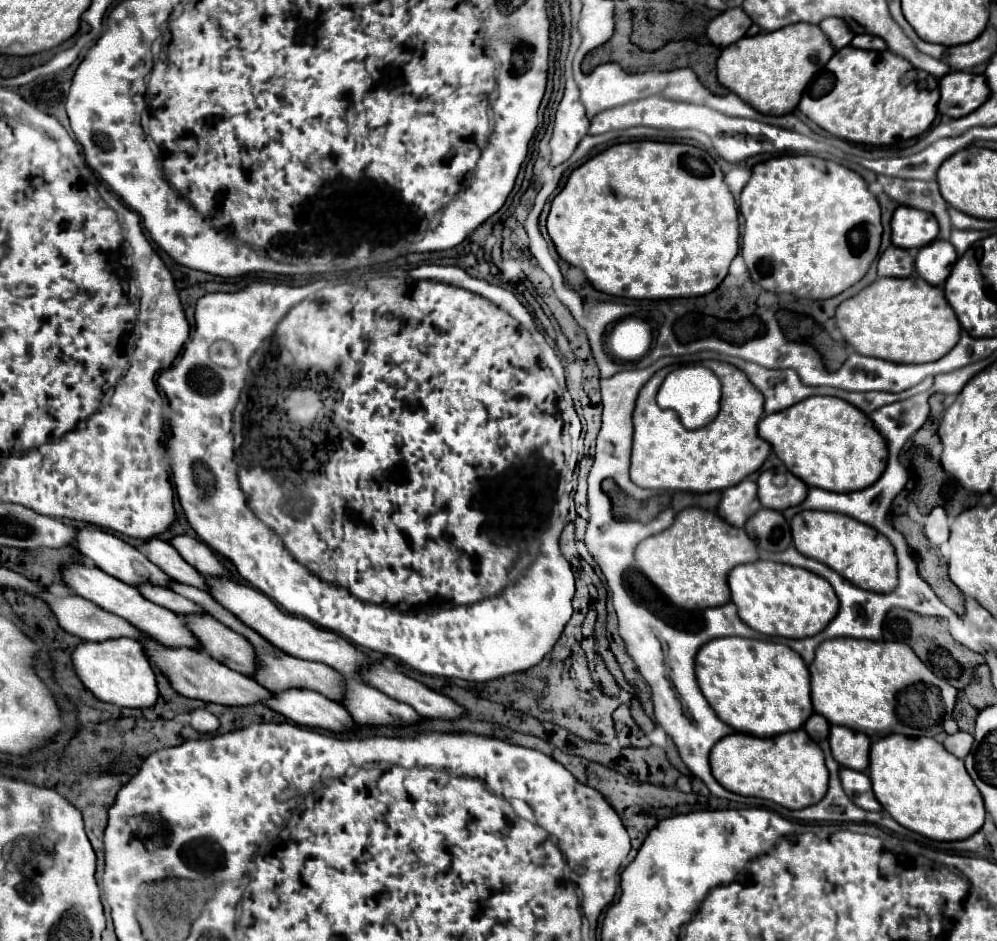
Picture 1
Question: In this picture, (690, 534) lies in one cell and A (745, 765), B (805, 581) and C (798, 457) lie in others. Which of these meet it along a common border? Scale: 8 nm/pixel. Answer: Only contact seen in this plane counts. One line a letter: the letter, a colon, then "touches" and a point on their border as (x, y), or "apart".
A: apart
B: touches (731, 571)
C: apart

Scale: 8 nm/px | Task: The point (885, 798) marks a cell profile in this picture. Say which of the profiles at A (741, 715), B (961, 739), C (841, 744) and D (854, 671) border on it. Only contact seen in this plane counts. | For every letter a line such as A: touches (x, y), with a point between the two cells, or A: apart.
A: apart
B: touches (950, 752)
C: touches (869, 753)
D: touches (903, 735)

